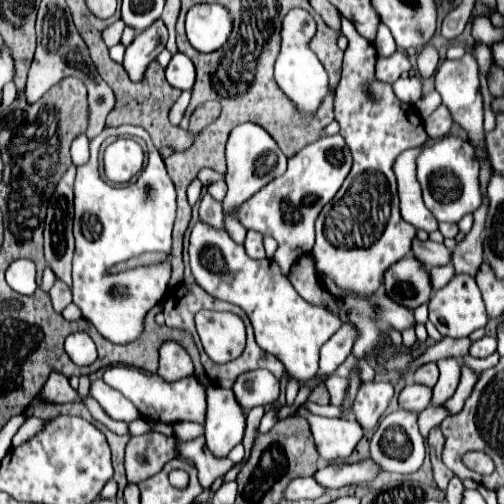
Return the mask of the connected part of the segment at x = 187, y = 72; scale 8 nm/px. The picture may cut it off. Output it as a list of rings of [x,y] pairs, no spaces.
[[[176,53],[166,67],[166,79],[172,87],[176,87],[180,91],[192,89],[192,85],[194,85],[194,65],[192,65],[192,61],[186,55]]]

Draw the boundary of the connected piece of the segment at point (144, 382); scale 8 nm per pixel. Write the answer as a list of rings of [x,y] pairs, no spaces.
[[[114,365],[104,371],[104,381],[118,389],[124,397],[128,397],[136,409],[140,411],[142,417],[146,419],[156,419],[162,423],[178,423],[178,421],[196,421],[204,423],[206,417],[206,391],[204,387],[190,375],[184,377],[176,383],[168,383],[162,377],[154,373],[140,371],[136,367],[124,367],[124,365]]]

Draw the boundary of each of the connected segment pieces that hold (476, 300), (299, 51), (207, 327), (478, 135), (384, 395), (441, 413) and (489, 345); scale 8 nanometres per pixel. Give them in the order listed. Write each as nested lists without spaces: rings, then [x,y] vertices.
[[[464,273],[454,275],[446,287],[436,291],[432,299],[428,301],[428,307],[430,307],[430,321],[444,337],[468,337],[472,331],[486,327],[488,323],[488,315],[486,315],[486,307],[484,307],[480,289],[474,277],[468,277]]]
[[[300,7],[290,9],[282,21],[282,29],[280,29],[280,37],[282,37],[280,43],[282,45],[280,45],[280,53],[276,59],[276,71],[274,71],[278,87],[306,115],[314,113],[320,107],[322,99],[328,95],[328,73],[326,73],[324,65],[318,61],[318,57],[308,47],[314,33],[316,33],[314,17],[306,9],[300,9]]]
[[[200,311],[196,313],[196,331],[206,354],[218,364],[236,359],[246,345],[246,329],[234,313]]]
[[[464,53],[460,59],[446,59],[434,75],[436,91],[442,97],[442,103],[450,109],[452,119],[466,129],[470,143],[474,147],[484,147],[484,129],[482,129],[482,95],[480,95],[480,75],[478,75],[478,63],[472,53]]]
[[[364,383],[354,401],[354,415],[364,429],[372,429],[382,413],[386,411],[390,399],[394,397],[394,387],[390,383]]]
[[[430,405],[418,413],[418,427],[420,427],[420,433],[424,437],[428,437],[430,429],[438,427],[442,423],[442,419],[446,417],[446,411],[440,407],[440,409],[432,409]]]
[[[482,337],[470,345],[472,357],[488,357],[496,351],[496,339],[494,337]]]

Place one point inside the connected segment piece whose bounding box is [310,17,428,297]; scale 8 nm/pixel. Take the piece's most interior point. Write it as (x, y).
(359, 234)

